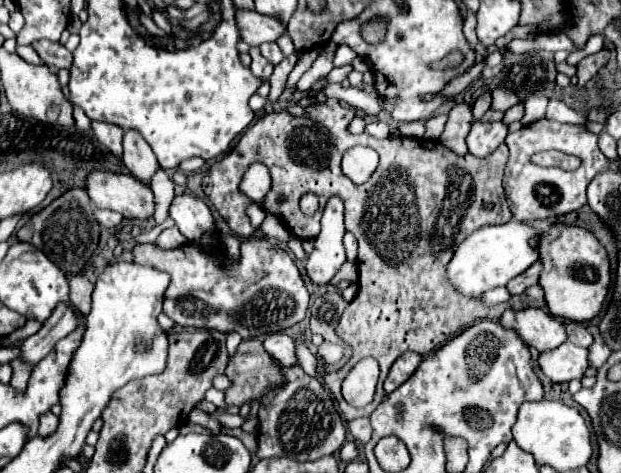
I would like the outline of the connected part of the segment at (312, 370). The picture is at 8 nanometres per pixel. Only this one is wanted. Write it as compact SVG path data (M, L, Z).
M298 343L296 348L296 355L298 363L302 366L303 370L312 378L318 374L319 357L313 353L304 343Z

